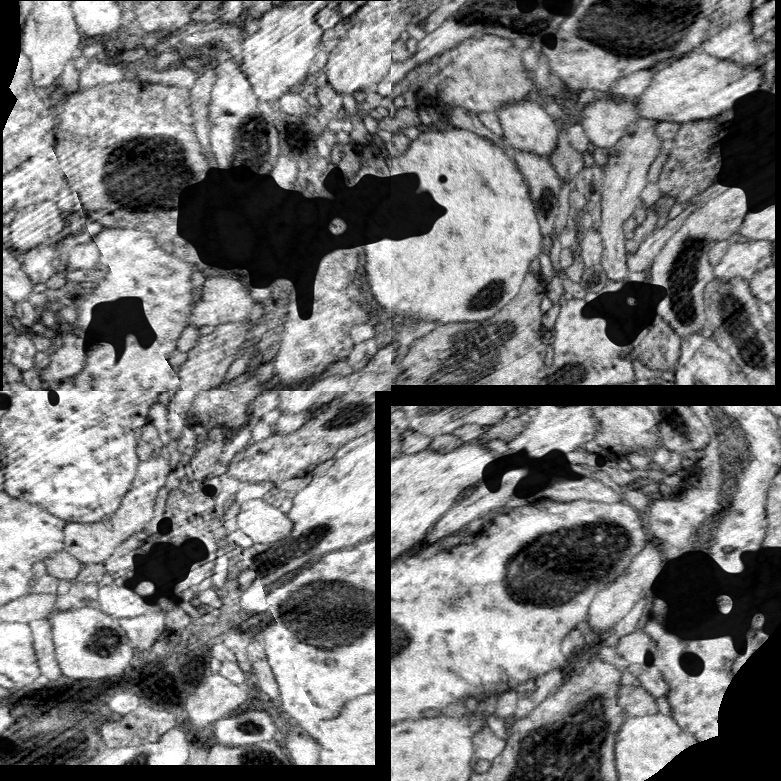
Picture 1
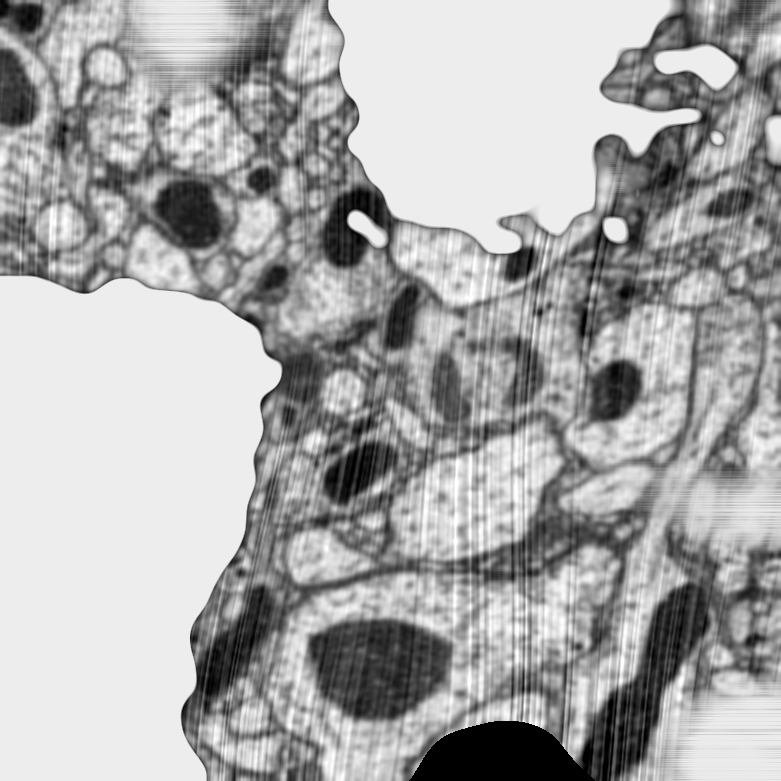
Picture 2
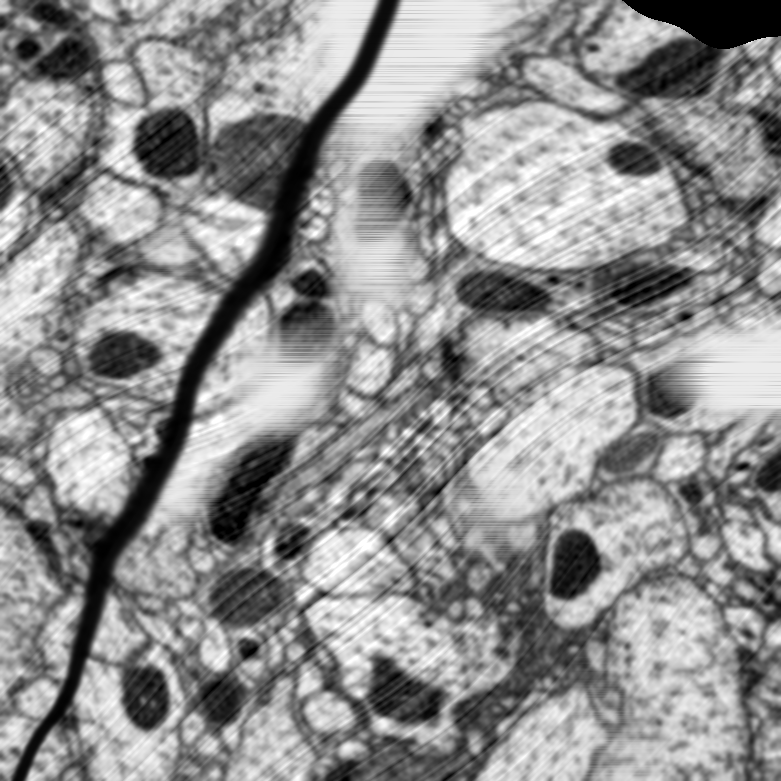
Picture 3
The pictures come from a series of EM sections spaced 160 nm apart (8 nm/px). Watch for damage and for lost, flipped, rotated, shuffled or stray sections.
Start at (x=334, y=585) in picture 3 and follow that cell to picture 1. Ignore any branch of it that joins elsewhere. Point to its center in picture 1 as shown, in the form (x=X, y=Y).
(x=263, y=524)

